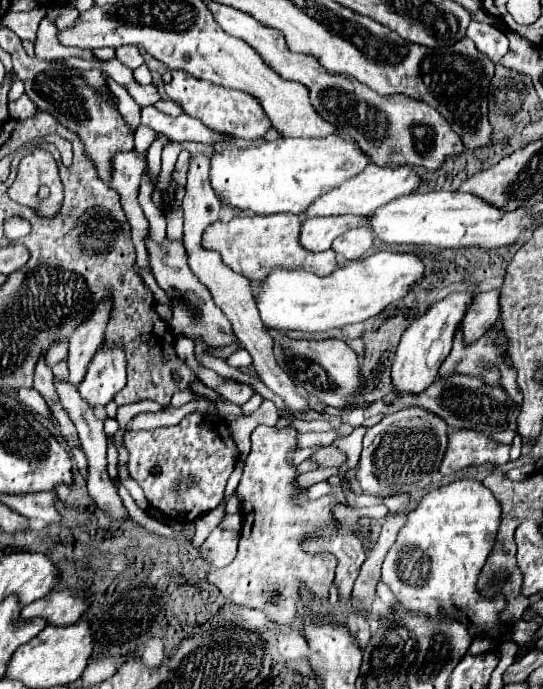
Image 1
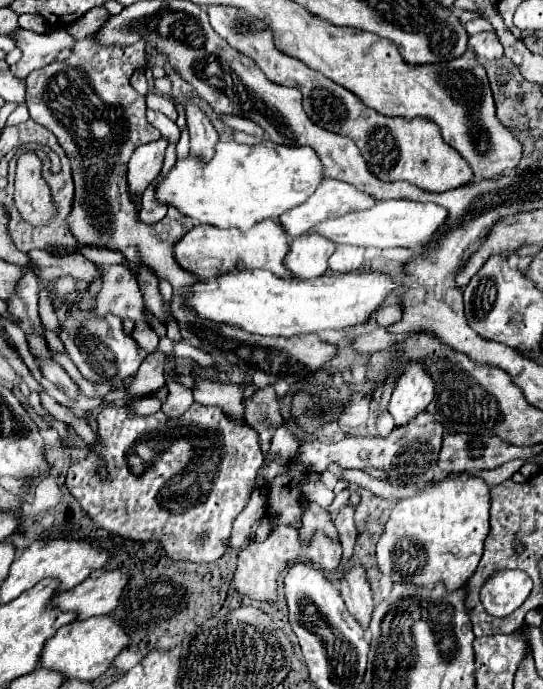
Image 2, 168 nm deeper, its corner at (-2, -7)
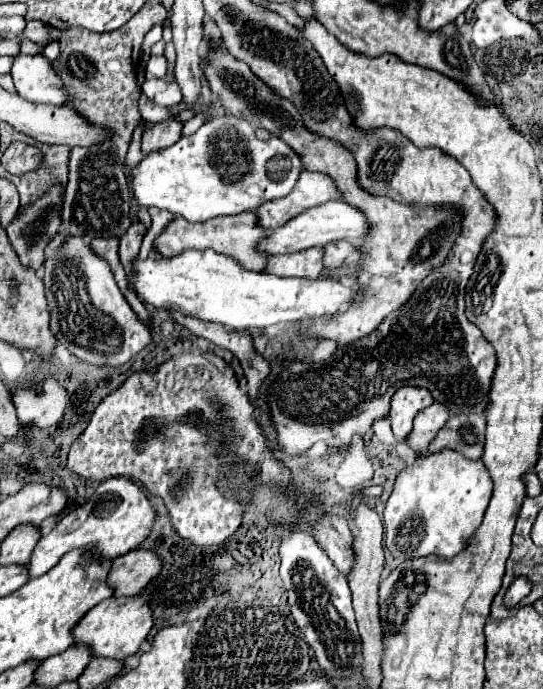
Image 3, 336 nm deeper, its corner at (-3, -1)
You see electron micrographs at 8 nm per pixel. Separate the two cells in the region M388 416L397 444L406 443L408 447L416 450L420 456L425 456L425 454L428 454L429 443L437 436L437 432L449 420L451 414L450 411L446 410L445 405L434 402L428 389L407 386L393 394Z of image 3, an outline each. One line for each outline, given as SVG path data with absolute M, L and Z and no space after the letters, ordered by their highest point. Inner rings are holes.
M407 386L393 394L388 416L397 444L406 443L413 429L415 416L432 403L434 399L431 393L424 388Z
M434 402L415 416L413 429L406 441L408 447L416 450L420 456L428 454L431 440L449 420L451 414L442 403Z

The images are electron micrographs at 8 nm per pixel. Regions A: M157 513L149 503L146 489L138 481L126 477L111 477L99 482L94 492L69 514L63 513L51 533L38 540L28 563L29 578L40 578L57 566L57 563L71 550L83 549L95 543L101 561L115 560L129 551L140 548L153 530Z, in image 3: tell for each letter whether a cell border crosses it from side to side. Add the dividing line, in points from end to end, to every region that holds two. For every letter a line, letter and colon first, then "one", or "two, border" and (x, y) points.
A: one

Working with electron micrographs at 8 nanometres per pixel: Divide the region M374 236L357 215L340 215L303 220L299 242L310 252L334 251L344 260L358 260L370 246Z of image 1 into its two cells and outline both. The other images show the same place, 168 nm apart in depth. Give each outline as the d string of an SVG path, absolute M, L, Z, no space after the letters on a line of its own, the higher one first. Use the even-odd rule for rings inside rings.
M340 215L303 220L299 242L310 252L331 250L334 239L353 228L362 227L364 218L357 215Z
M363 224L362 227L348 230L334 239L331 249L344 260L358 260L372 246L373 240L371 229Z

